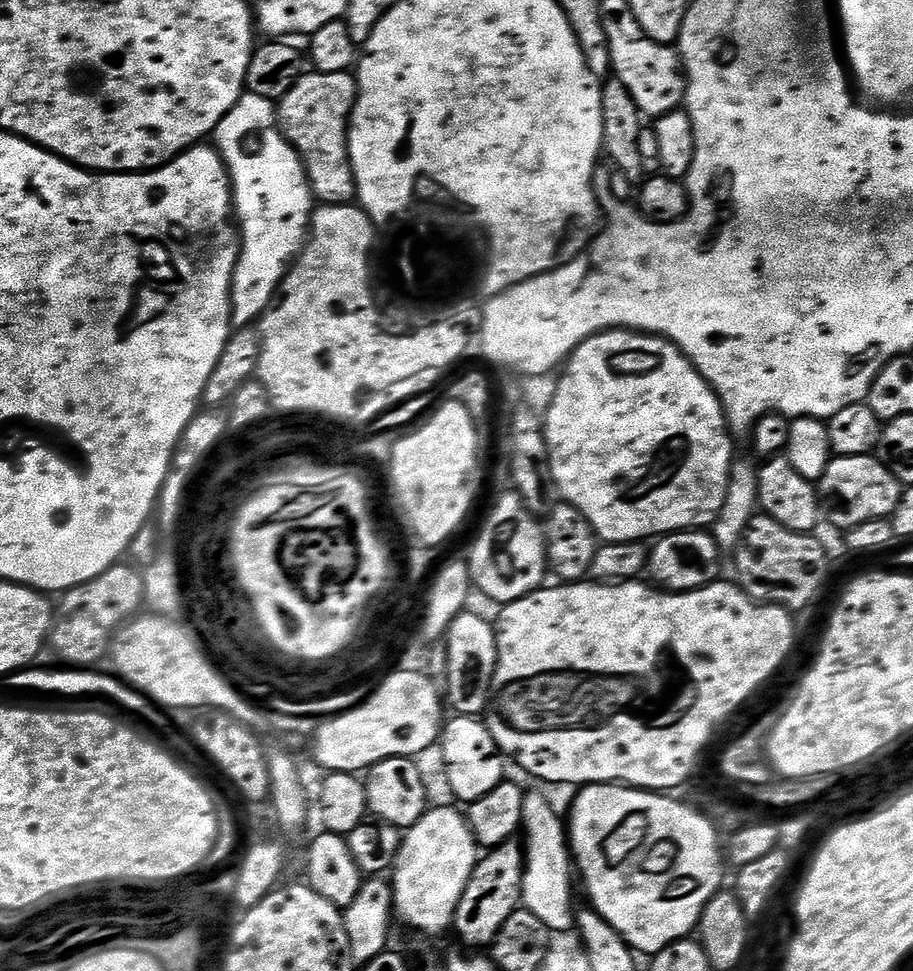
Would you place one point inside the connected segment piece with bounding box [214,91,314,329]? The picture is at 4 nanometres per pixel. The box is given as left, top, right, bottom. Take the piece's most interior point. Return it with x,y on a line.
273,204

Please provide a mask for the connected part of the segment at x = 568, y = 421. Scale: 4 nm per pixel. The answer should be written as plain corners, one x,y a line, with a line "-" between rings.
599,332
597,336
590,337
572,351
572,355
563,365
562,372
565,372
565,376
559,377
553,404
543,417
544,436
551,456
552,484
564,495
561,497
567,503
573,504
588,519
597,537
610,544
635,540
648,542
653,538
666,536
669,532
684,532
688,528
704,530
715,525
726,502
728,483
731,480
734,463
731,440
733,437
730,435
728,422
724,419
724,407
720,405
715,390
701,378
698,369
680,351
678,345
662,336
650,336
643,332

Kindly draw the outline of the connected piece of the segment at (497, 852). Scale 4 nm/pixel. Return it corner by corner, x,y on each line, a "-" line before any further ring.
516,842
500,844
477,859
474,874
470,874
470,882
466,882
462,902
458,902
454,921
454,933
468,947
465,949
487,949
494,942
498,930
502,930
506,918
521,907
524,867
525,849

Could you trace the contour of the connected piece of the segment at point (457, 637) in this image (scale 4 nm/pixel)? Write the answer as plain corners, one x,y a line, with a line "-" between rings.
465,610
456,617
448,626
446,633
446,647
448,649
448,674
446,683
448,683
448,692
446,688
446,700
452,703
452,712
462,716
475,716
477,718
483,717
488,711
488,701
492,699
492,679
494,678
494,670
496,669
496,630
491,623
488,624
480,616
475,616
472,610

